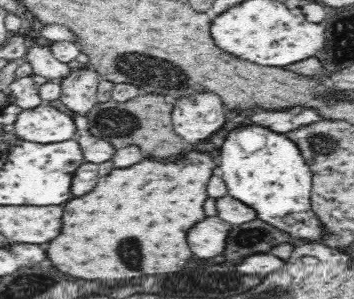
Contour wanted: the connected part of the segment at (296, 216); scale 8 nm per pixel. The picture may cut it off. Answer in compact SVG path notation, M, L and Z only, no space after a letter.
M243 126L229 132L221 146L221 160L219 168L223 170L223 180L227 184L229 196L245 202L257 212L259 220L269 222L271 226L279 228L283 232L289 232L293 239L315 238L321 240L321 223L311 209L312 170L303 158L300 148L291 140L287 140L283 134L269 132L269 128L259 126Z

